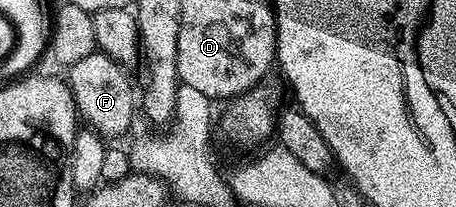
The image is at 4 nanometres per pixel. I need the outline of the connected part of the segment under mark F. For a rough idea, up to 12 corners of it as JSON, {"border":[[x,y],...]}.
{"border":[[102,52],[66,71],[80,119],[104,140],[137,118],[130,73]]}

